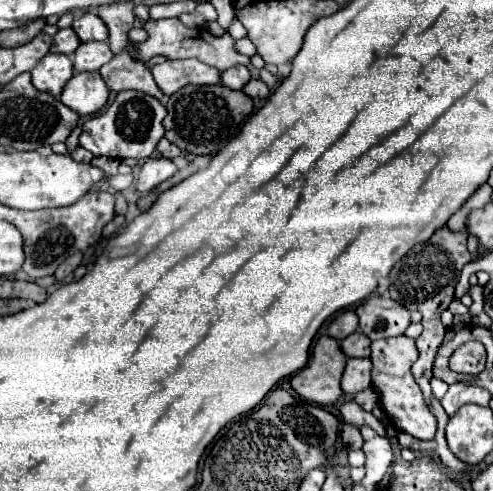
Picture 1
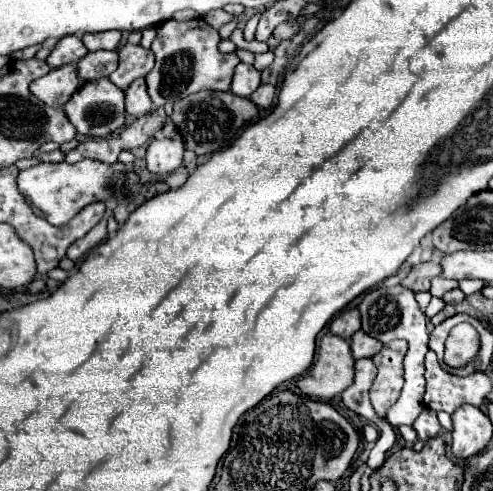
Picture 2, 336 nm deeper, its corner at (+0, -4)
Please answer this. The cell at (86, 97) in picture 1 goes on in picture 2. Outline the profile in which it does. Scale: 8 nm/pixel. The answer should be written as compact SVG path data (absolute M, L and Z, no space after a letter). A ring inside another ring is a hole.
M109 78L85 82L63 106L69 122L77 128L79 134L97 138L97 136L109 136L111 132L119 130L125 124L125 110L123 110L123 90L113 86Z

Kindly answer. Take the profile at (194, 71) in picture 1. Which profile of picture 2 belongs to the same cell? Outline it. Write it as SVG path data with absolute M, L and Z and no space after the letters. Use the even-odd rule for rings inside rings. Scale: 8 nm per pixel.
M195 18L179 24L175 20L167 20L157 26L157 38L153 40L155 68L145 76L147 92L155 106L163 106L169 98L181 100L199 90L229 90L231 76L239 58L235 54L221 54L217 48L219 34L205 20Z

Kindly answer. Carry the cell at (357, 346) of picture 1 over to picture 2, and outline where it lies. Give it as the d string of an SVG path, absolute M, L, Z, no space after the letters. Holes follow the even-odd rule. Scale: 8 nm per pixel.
M359 330L355 336L351 336L351 352L353 352L355 360L359 360L359 358L371 358L381 348L383 348L383 344L379 340L373 340L371 336L367 336L363 330Z

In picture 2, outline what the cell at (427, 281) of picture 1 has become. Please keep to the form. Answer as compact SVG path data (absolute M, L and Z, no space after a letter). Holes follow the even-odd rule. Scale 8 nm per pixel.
M421 262L411 268L411 272L403 278L403 286L413 290L413 292L429 292L431 288L431 278L441 276L443 268L437 262Z

